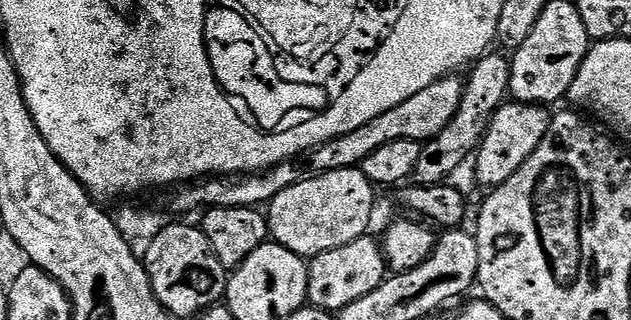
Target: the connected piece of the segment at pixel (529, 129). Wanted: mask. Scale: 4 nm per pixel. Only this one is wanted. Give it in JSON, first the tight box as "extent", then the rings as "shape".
{"extent":[475,100,551,189],"shape":[[[510,100],[500,105],[493,113],[485,135],[481,138],[475,154],[475,177],[479,184],[494,189],[507,181],[527,163],[527,159],[539,147],[543,135],[547,135],[551,113],[543,105],[524,105],[521,101]]]}

